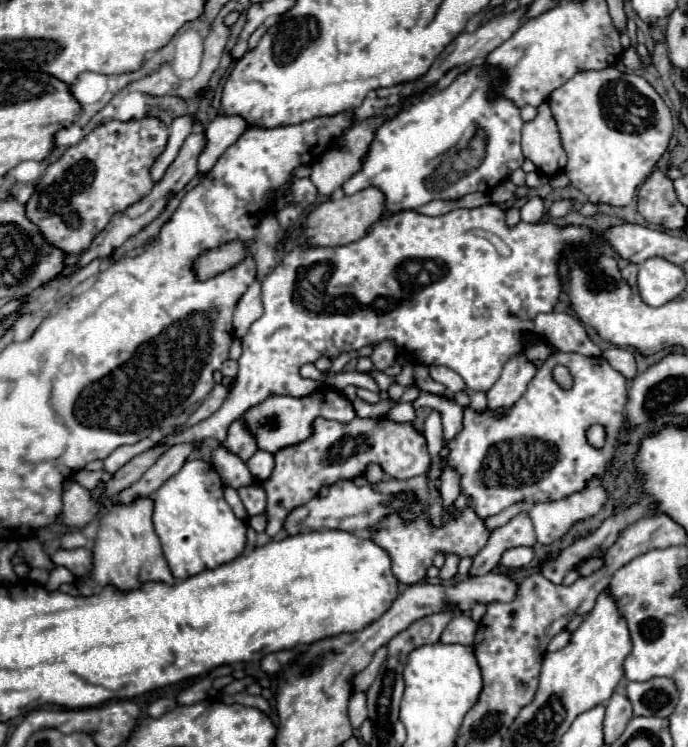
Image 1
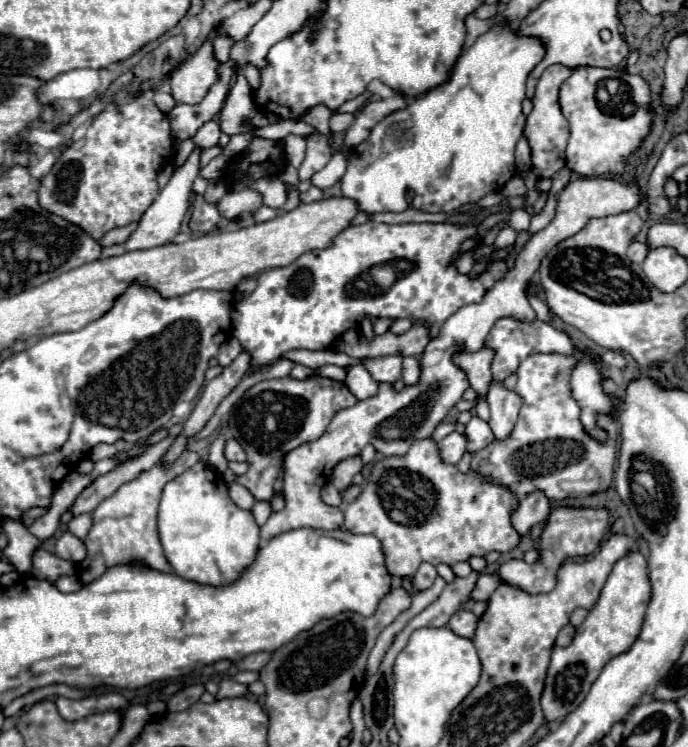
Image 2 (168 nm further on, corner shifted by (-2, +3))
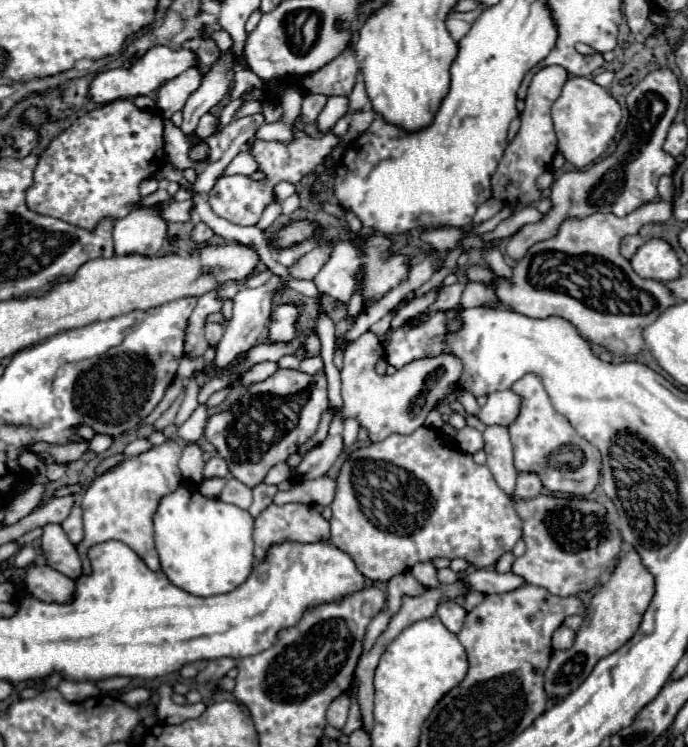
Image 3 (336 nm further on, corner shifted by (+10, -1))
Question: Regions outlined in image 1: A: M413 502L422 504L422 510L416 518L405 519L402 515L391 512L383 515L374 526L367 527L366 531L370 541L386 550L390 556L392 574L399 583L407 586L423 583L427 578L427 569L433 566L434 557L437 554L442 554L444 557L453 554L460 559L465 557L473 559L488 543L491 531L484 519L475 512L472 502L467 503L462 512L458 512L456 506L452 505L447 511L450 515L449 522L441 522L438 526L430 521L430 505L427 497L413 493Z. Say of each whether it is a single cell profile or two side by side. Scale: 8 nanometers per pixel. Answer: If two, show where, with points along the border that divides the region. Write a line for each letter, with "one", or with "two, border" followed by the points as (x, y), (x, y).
A: one

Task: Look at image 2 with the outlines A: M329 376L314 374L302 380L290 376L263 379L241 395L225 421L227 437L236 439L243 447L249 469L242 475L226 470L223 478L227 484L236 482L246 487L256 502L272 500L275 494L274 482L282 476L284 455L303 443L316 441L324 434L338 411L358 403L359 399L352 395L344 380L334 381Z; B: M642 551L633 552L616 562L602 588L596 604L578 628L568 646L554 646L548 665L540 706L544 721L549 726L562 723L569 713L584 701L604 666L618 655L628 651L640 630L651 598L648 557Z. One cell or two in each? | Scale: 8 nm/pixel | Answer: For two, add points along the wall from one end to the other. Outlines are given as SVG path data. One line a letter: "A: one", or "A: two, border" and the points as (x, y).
A: one
B: one

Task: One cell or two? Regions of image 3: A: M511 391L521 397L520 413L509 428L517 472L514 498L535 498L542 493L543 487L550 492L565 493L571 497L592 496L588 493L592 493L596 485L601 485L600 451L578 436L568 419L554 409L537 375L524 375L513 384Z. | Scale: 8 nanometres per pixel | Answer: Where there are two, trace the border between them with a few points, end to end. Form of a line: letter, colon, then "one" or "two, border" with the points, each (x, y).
A: two, border (517, 472), (530, 470), (538, 477), (543, 486)

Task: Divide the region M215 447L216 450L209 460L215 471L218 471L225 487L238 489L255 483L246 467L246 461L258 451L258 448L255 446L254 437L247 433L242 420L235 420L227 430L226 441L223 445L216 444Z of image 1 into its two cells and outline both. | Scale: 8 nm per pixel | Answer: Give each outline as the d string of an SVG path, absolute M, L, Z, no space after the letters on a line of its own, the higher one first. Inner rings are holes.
M235 420L227 430L226 441L223 442L226 450L231 454L235 454L242 461L248 461L250 457L258 451L255 446L254 437L247 433L246 426L242 420Z
M216 444L215 447L216 450L214 450L212 458L209 457L209 460L214 465L215 471L218 471L218 475L220 475L225 487L238 489L255 483L248 471L248 467L246 467L246 461L242 461L235 454L228 452L224 445Z

